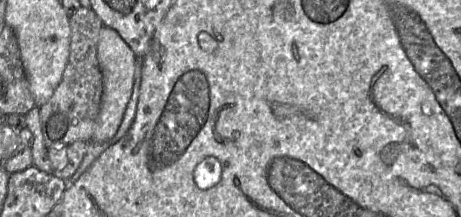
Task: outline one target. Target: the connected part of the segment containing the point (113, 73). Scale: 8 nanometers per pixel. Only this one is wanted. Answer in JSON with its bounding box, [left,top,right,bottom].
[92,26,138,143]

